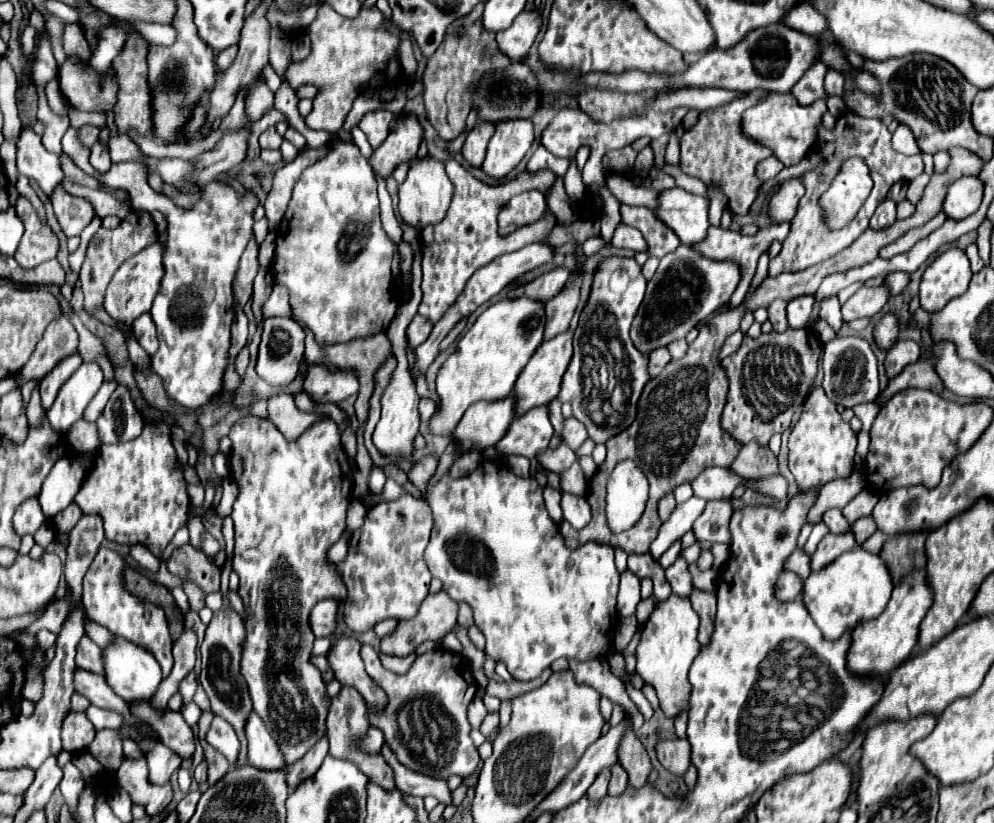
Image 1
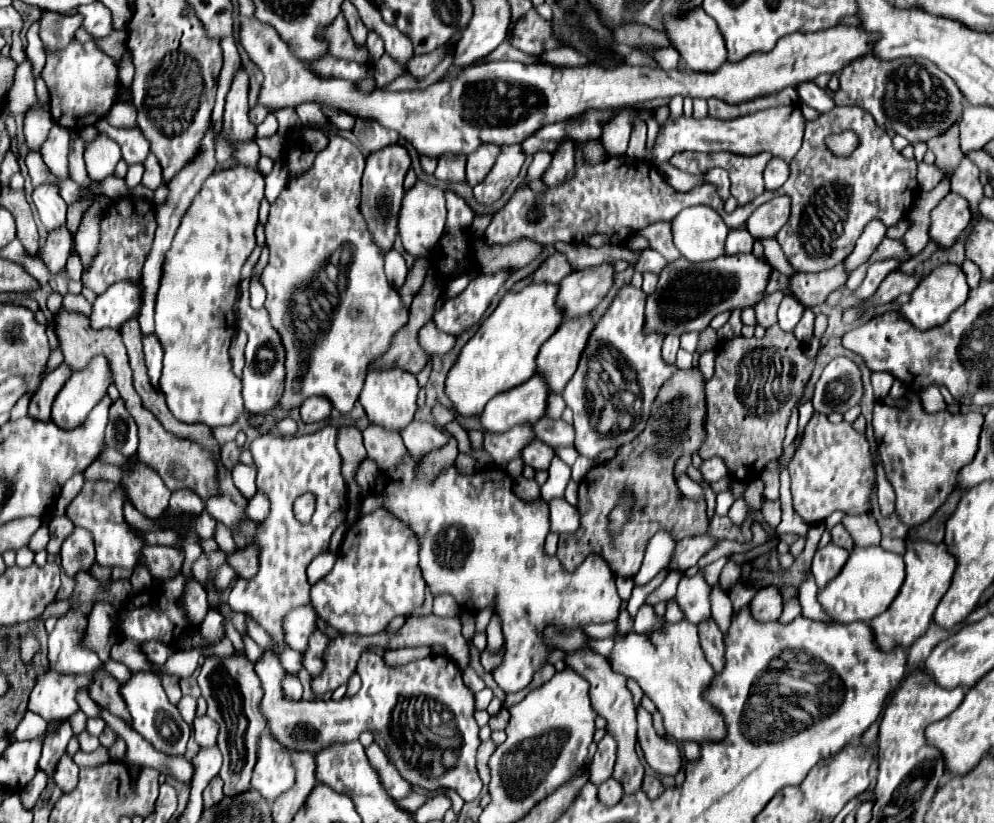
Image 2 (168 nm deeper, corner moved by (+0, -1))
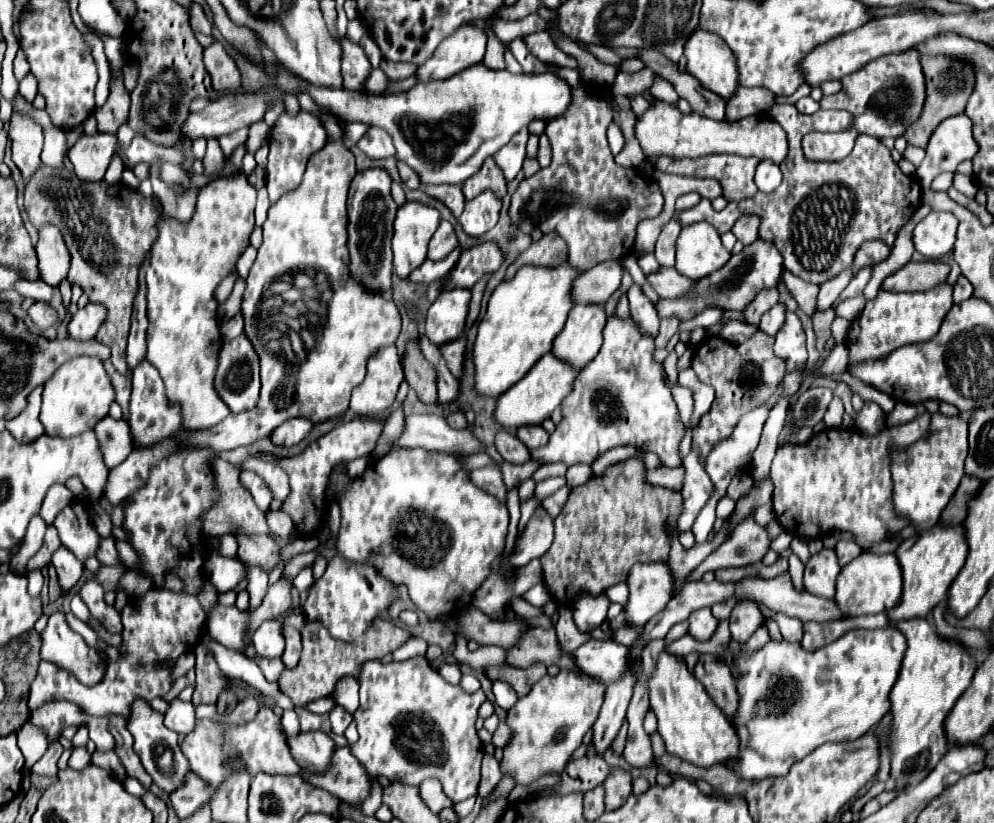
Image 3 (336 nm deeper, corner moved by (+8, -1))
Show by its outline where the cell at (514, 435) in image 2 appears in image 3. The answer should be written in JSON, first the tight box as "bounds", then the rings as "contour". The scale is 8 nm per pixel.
{"bounds":[395,416,485,454],"contour":[[[407,416],[405,432],[395,448],[427,448],[437,452],[477,454],[485,452],[483,442],[469,430],[453,430],[443,416]]]}

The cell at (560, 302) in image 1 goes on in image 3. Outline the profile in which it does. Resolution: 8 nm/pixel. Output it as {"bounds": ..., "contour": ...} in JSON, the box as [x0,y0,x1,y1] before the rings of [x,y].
{"bounds":[571,260,623,304],"contour":[[[619,260],[597,264],[575,278],[575,284],[571,286],[571,300],[575,300],[575,304],[605,304],[619,288],[621,274],[623,268]]]}

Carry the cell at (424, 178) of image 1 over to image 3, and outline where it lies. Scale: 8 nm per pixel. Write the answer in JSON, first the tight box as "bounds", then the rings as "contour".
{"bounds":[393,200,441,278],"contour":[[[407,200],[395,218],[393,234],[393,268],[401,278],[407,278],[427,258],[427,244],[439,228],[441,214],[423,202]]]}

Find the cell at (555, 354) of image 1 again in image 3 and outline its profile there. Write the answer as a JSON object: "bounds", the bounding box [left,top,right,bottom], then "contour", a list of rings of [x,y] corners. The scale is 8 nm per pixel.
{"bounds":[551,304,605,368],"contour":[[[577,304],[563,326],[563,332],[555,338],[551,352],[559,356],[559,360],[567,360],[567,364],[575,364],[575,368],[583,368],[591,362],[591,356],[599,352],[603,342],[603,326],[605,326],[605,310],[597,304]]]}

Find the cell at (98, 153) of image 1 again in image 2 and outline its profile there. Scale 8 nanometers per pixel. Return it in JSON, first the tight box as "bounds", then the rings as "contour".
{"bounds":[85,134,121,180],"contour":[[[99,134],[85,146],[85,164],[91,180],[105,180],[107,176],[111,176],[119,160],[121,160],[119,144],[105,134]]]}

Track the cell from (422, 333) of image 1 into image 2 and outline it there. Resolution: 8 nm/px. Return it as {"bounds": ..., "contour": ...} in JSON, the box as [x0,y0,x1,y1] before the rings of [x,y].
{"bounds":[419,322,457,356],"contour":[[[433,322],[427,324],[427,328],[423,328],[423,332],[419,332],[419,344],[423,344],[423,350],[429,356],[443,356],[443,354],[451,352],[455,346],[455,340],[457,340],[455,336],[439,332]]]}

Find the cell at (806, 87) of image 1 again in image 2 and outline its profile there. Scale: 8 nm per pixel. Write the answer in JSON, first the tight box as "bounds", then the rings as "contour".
{"bounds":[797,82,835,112],"contour":[[[811,82],[811,84],[801,84],[801,86],[797,88],[797,92],[799,92],[799,98],[801,98],[803,102],[807,102],[811,108],[815,108],[817,112],[829,112],[831,108],[835,108],[831,96],[829,96],[825,90],[821,90],[815,82]]]}

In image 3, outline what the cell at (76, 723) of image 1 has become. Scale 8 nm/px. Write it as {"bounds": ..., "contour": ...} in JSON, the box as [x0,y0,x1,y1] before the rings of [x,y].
{"bounds":[69,746,91,770],"contour":[[[85,746],[75,748],[73,754],[71,754],[71,758],[69,758],[69,766],[71,766],[73,770],[81,770],[81,768],[85,768],[85,766],[89,766],[89,764],[91,764],[91,752],[89,752]]]}

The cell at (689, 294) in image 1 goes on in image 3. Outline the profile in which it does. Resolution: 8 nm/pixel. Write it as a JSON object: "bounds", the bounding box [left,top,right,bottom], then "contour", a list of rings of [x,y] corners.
{"bounds":[655,240,783,322],"contour":[[[757,240],[755,244],[745,246],[743,252],[733,254],[725,266],[721,266],[717,272],[705,276],[705,280],[695,280],[693,282],[695,292],[691,292],[691,296],[679,296],[679,300],[659,298],[655,308],[657,308],[659,318],[675,316],[679,322],[695,318],[705,308],[723,308],[723,310],[743,312],[743,308],[747,308],[747,304],[755,298],[755,292],[761,292],[763,288],[773,288],[779,284],[781,272],[783,272],[781,254],[773,248],[773,244]]]}

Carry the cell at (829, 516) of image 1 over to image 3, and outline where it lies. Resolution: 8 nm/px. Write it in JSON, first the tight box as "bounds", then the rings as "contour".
{"bounds":[835,540,861,566],"contour":[[[841,540],[841,542],[837,542],[835,552],[837,552],[837,556],[839,556],[839,564],[841,564],[841,566],[845,566],[845,564],[849,564],[855,556],[859,556],[859,554],[861,554],[861,548],[859,548],[855,542]]]}

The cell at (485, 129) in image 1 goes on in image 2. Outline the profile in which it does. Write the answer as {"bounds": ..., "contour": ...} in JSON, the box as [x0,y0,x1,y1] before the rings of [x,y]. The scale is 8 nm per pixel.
{"bounds":[467,144,501,186],"contour":[[[483,144],[479,150],[475,150],[467,158],[467,182],[469,186],[475,186],[485,180],[485,176],[491,172],[501,148],[495,144]]]}

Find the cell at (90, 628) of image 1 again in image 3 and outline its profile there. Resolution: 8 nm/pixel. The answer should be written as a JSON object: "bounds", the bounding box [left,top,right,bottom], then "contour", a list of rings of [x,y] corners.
{"bounds":[51,546,83,588],"contour":[[[63,546],[57,548],[57,552],[51,558],[51,564],[55,566],[63,588],[71,588],[73,584],[77,584],[83,574],[83,564],[75,560],[75,556],[71,556],[71,552],[67,552],[67,548]]]}

